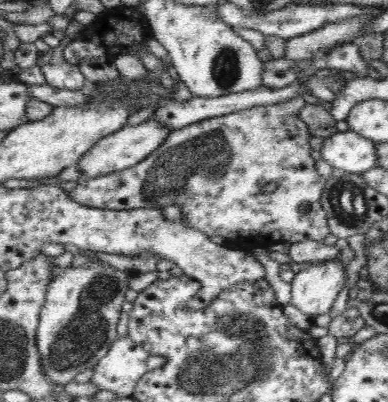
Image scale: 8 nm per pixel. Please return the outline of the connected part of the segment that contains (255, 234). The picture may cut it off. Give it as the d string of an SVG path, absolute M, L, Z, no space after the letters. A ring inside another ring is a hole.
M295 97L279 104L259 105L250 109L235 111L233 114L224 114L223 116L213 116L195 124L184 126L179 130L170 132L170 135L155 149L147 158L138 162L131 168L126 168L120 171L112 172L111 174L103 175L99 178L91 178L87 180L79 180L77 186L69 192L71 199L91 208L103 210L135 210L143 207L158 206L163 208L171 204L180 206L181 217L187 225L195 230L207 234L208 236L220 236L227 245L233 249L240 250L251 247L265 247L269 249L277 242L303 242L305 240L323 241L326 236L329 236L329 222L327 214L320 203L320 198L326 183L326 178L317 173L315 169L315 159L311 157L311 146L309 138L312 137L309 127L303 119L299 118L300 108L305 105L303 97ZM275 181L277 188L272 193L263 193L262 187L265 184Z

